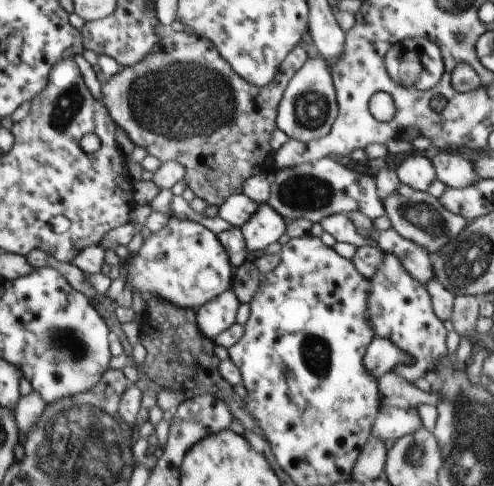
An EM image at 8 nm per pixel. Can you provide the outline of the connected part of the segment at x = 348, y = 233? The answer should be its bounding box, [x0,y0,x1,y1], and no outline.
[320,213,380,249]

